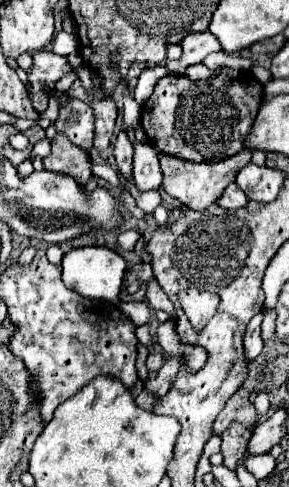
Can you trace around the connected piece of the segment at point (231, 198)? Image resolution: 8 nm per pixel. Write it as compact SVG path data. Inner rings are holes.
M230 184L230 188L226 188L226 192L222 194L222 200L218 200L222 208L230 208L230 210L238 210L246 202L248 202L248 196L238 188L238 184Z

